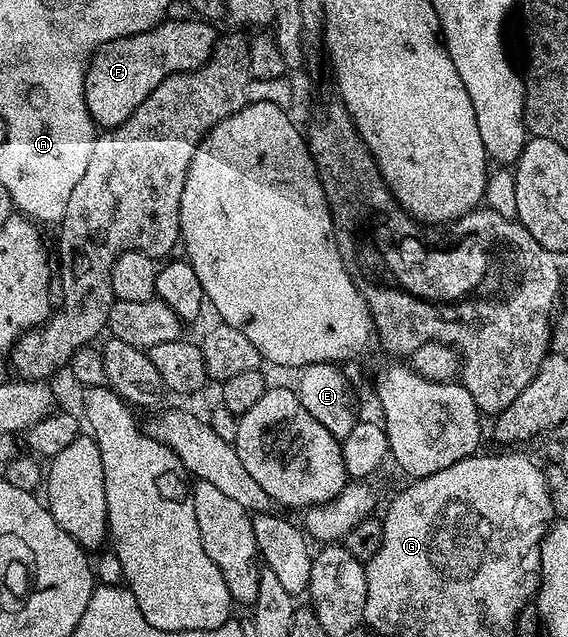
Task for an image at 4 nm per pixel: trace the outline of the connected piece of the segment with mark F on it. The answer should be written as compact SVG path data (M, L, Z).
M196 17L172 18L165 18L163 23L145 31L110 41L93 53L84 78L84 96L86 109L97 128L122 125L166 77L198 69L210 58L218 38L218 31L212 28L215 26Z

